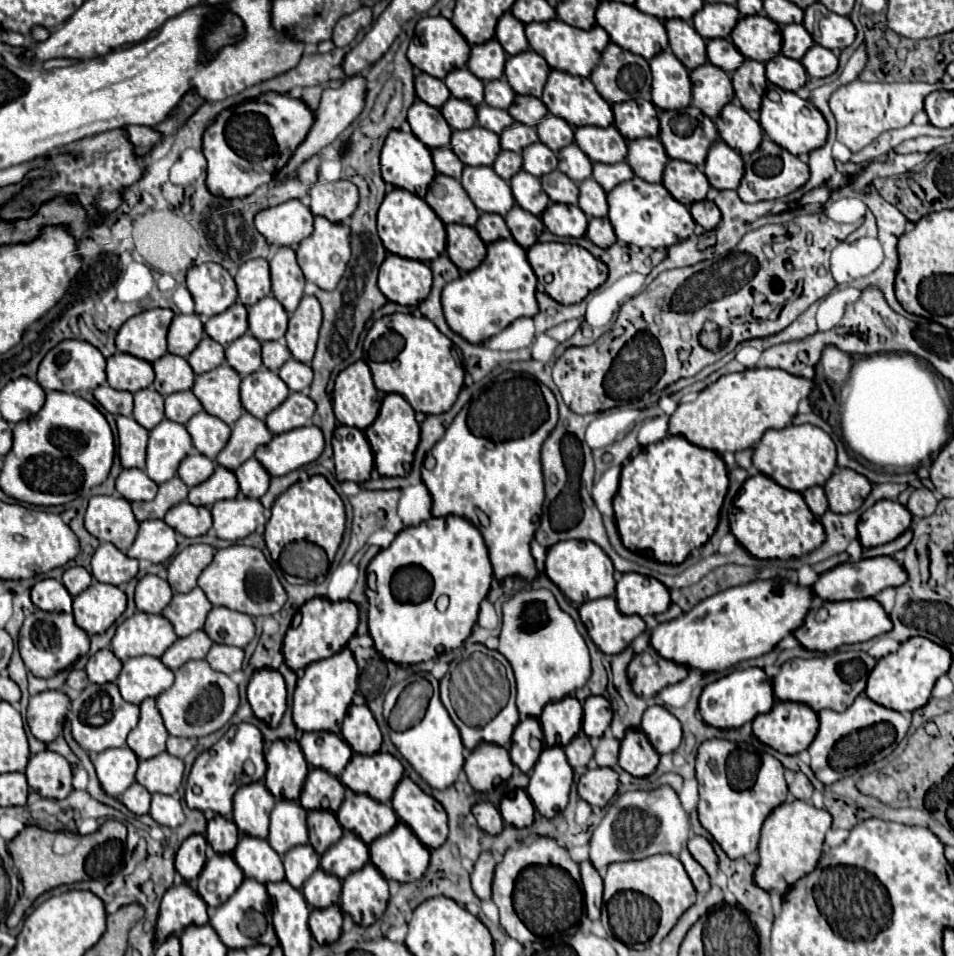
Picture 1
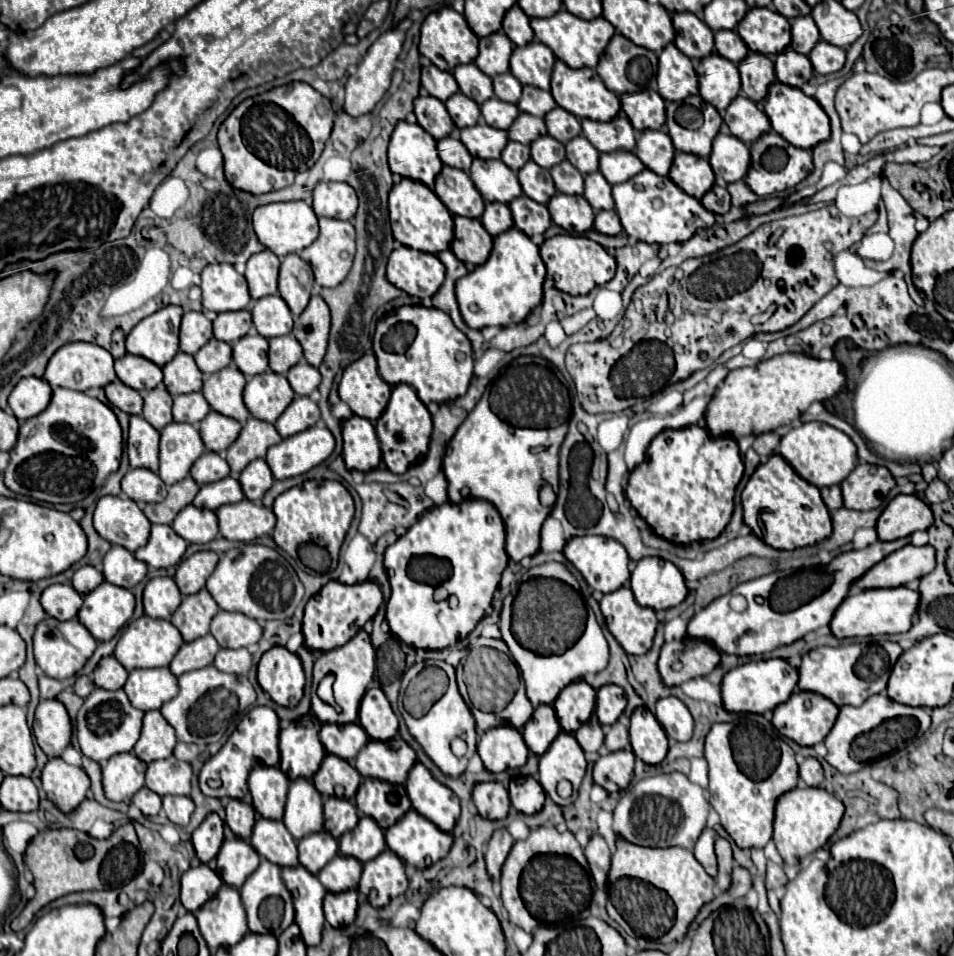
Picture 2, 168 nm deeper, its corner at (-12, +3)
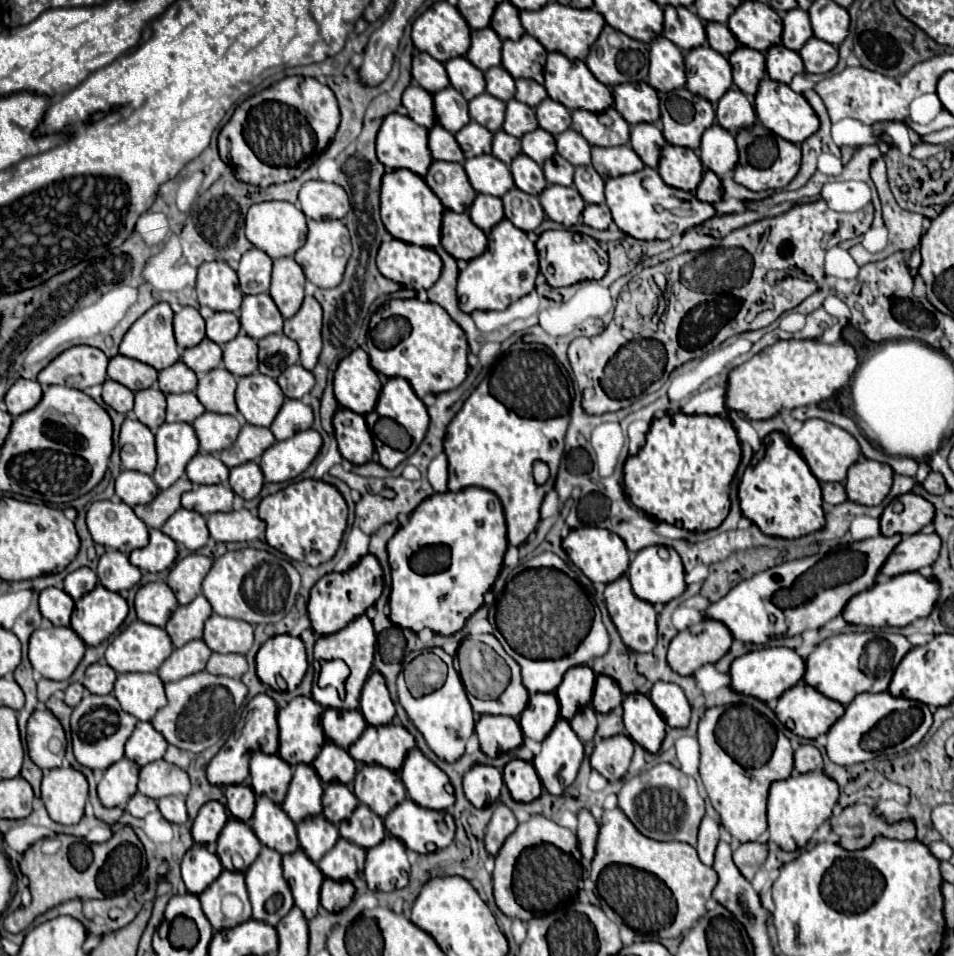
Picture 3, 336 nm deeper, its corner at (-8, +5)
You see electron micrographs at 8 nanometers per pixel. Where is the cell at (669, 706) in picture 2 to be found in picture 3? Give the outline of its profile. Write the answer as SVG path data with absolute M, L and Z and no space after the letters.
M658 680L652 686L650 700L662 714L668 726L672 728L684 728L690 722L690 704L684 696L684 690L678 684L672 682L662 682Z

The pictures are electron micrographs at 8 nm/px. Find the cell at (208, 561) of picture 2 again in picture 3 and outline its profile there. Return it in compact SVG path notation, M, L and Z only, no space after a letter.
M190 554L172 566L166 582L178 598L178 604L190 604L202 592L200 586L210 566L212 560L200 554Z

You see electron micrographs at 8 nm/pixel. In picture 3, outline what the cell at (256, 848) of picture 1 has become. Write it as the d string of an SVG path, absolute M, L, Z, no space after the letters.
M258 796L250 824L258 840L280 854L290 854L300 846L294 822L278 804L272 804L268 796Z

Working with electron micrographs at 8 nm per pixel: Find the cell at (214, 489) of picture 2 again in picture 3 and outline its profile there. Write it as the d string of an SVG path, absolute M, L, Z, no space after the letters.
M222 484L194 486L182 496L182 506L186 510L194 510L202 516L208 516L212 512L230 512L232 500L234 500L234 492Z

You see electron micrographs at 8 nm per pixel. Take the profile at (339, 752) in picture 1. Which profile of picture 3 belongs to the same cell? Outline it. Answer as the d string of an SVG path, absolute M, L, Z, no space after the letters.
M328 708L322 716L322 728L330 742L348 748L366 730L368 722L360 716L360 710L336 710Z

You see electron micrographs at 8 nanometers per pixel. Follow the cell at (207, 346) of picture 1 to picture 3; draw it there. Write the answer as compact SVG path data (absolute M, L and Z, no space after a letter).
M204 338L200 344L184 350L182 362L198 376L204 376L204 372L210 372L212 368L218 368L222 364L222 348Z

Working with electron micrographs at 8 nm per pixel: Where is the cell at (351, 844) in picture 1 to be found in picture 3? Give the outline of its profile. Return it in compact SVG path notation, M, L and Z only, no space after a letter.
M358 804L358 808L352 812L352 816L338 824L338 832L342 838L346 838L362 848L372 848L386 838L384 820L380 816L376 816L364 804Z

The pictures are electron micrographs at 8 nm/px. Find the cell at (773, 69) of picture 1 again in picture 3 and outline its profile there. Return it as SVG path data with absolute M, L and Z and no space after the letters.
M776 44L766 52L766 72L772 80L790 84L794 74L804 72L804 64L798 52L784 48L784 44Z

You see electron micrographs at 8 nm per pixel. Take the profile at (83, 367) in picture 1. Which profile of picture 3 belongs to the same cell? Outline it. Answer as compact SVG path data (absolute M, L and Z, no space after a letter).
M72 346L56 356L40 374L40 384L62 384L76 390L102 384L106 380L108 358L92 346Z

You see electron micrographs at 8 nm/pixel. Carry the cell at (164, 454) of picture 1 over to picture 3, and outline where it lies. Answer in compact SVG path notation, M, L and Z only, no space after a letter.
M164 422L156 432L158 466L152 480L160 490L170 488L186 470L190 458L198 452L198 438L190 424Z

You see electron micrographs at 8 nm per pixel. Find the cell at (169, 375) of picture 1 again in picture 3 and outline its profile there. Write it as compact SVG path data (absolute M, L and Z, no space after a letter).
M176 362L158 372L158 388L164 394L182 394L196 390L196 374L184 364Z

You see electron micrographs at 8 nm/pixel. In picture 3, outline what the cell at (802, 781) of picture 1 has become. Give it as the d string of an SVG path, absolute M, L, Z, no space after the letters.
M800 744L794 750L794 768L796 772L810 772L822 768L822 754L812 744Z

